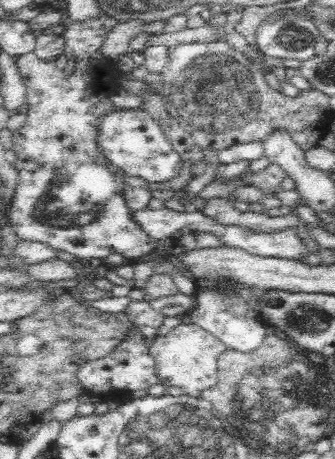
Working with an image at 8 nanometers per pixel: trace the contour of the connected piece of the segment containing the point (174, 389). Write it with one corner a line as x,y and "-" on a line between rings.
196,323
177,325
168,334
156,337
150,345
150,354
156,361
160,383
151,385
148,394
159,397
165,393
170,396
185,393
191,397
201,398
206,389
218,382
218,355
227,349
223,342

